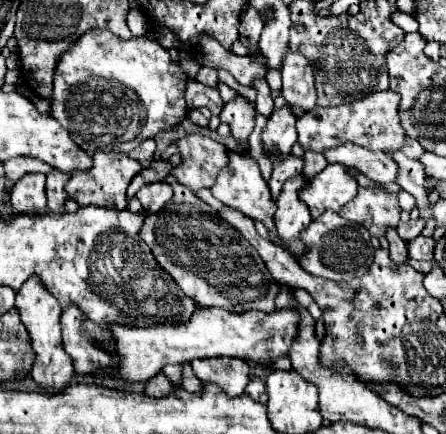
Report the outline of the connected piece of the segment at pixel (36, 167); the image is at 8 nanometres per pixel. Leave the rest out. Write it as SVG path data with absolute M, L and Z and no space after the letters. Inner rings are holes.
M16 156L16 158L4 162L4 170L6 170L6 178L8 178L10 182L16 182L16 180L20 180L24 174L30 174L30 172L42 172L42 174L48 174L52 168L50 168L48 164L44 164L42 160Z

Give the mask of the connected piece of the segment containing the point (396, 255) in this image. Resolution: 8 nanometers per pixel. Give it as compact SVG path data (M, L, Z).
M396 230L388 232L388 242L390 242L390 258L398 264L408 262L408 246L404 240L400 240L400 236L396 236Z

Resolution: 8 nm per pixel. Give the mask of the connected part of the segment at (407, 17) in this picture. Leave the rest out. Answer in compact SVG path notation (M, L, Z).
M398 12L396 16L392 16L392 20L394 20L406 34L418 30L418 28L416 28L416 18L414 18L412 14L402 14L402 12Z

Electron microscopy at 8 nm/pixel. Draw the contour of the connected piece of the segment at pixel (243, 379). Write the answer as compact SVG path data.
M208 358L192 360L192 370L202 382L214 382L228 392L228 396L240 396L250 382L250 366L240 358Z

